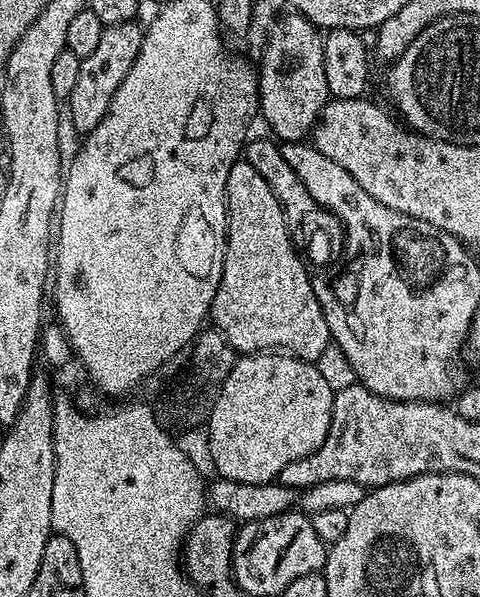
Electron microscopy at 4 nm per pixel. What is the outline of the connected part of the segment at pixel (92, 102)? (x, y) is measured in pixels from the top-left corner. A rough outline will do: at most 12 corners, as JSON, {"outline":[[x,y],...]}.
{"outline":[[103,28],[65,111],[80,133],[97,129],[133,69],[144,28]]}

